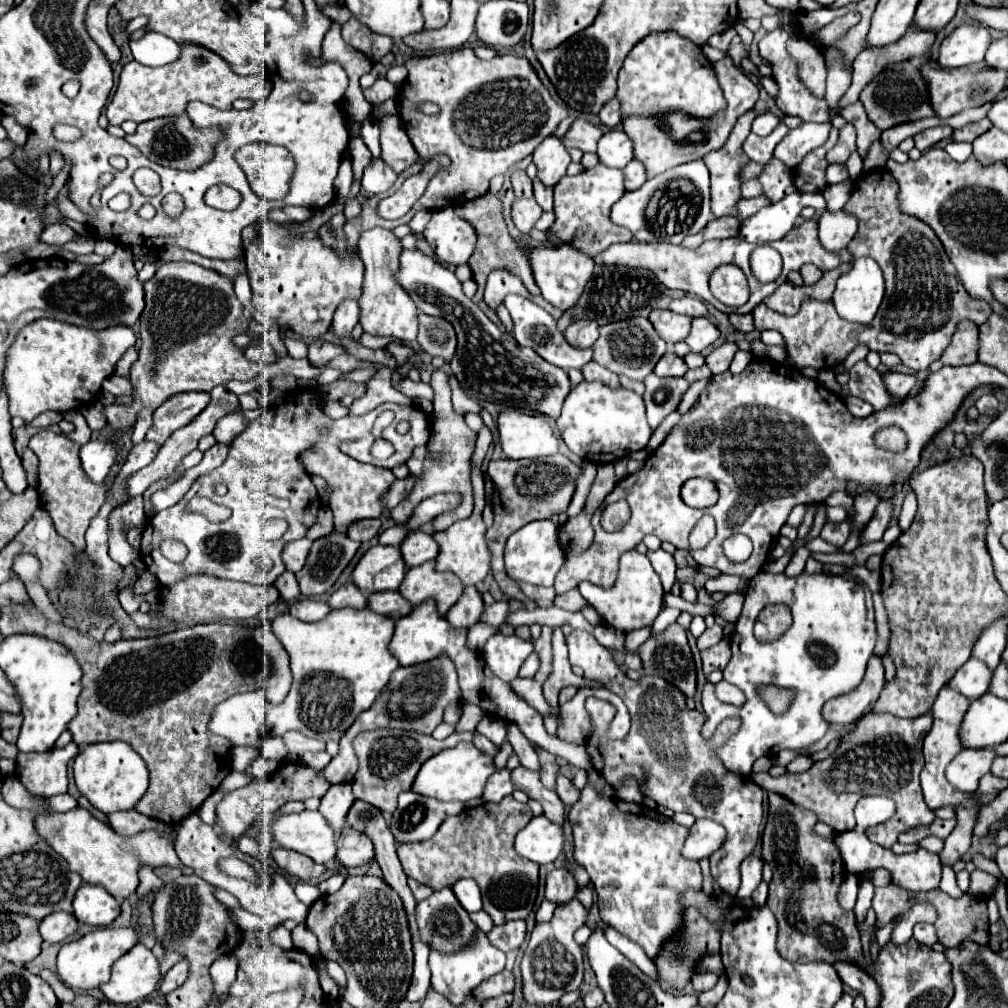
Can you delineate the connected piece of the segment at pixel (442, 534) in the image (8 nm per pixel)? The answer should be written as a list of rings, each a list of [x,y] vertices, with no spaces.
[[[476,467],[471,469],[471,481],[473,486],[473,495],[476,496],[474,501],[473,515],[465,521],[457,521],[453,523],[449,529],[439,531],[433,535],[433,539],[439,545],[439,555],[435,559],[435,569],[437,571],[451,571],[455,573],[463,585],[477,585],[479,581],[485,579],[485,575],[489,573],[491,565],[489,565],[489,549],[485,543],[485,525],[483,525],[482,510],[485,506],[485,489],[483,472]]]

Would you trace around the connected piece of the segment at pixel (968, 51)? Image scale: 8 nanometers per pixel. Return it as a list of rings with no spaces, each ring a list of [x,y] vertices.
[[[961,25],[939,45],[937,63],[947,69],[979,63],[983,61],[989,43],[991,35],[983,25]]]

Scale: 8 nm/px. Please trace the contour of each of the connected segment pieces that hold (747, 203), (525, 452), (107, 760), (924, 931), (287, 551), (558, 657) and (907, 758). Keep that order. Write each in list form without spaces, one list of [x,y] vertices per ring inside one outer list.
[[[761,195],[761,197],[757,197],[757,199],[743,199],[743,201],[739,201],[739,217],[741,219],[745,219],[747,215],[753,215],[753,213],[757,213],[759,209],[763,209],[763,207],[767,207],[767,205],[771,205],[771,201],[765,197],[765,195]]]
[[[505,411],[499,413],[497,427],[501,449],[511,459],[537,459],[559,451],[559,439],[543,417]]]
[[[125,741],[87,745],[73,763],[73,777],[81,795],[85,795],[95,809],[107,815],[135,809],[149,787],[149,773],[143,759]]]
[[[919,923],[917,925],[917,941],[919,943],[925,943],[925,945],[935,945],[937,943],[937,933],[935,933],[935,927],[933,925],[927,925],[927,923]]]
[[[297,539],[297,541],[287,543],[287,547],[281,553],[285,567],[289,571],[293,571],[293,573],[301,571],[303,565],[305,565],[305,559],[309,555],[309,549],[311,549],[311,541],[309,539]]]
[[[553,627],[553,671],[549,679],[543,683],[543,695],[547,703],[552,707],[559,706],[559,691],[565,685],[574,685],[576,687],[600,687],[599,682],[591,682],[584,677],[577,677],[571,671],[569,659],[567,659],[567,645],[561,627]]]
[[[871,715],[859,719],[859,725],[849,733],[841,745],[823,761],[815,761],[805,773],[785,773],[783,777],[771,777],[769,773],[751,773],[751,779],[769,793],[783,795],[799,807],[807,807],[819,821],[833,827],[835,833],[855,829],[853,809],[863,795],[887,795],[895,801],[895,815],[887,819],[887,827],[869,827],[867,837],[881,845],[891,847],[897,835],[905,829],[927,825],[935,819],[935,813],[925,805],[919,787],[919,773],[923,769],[923,755],[919,763],[919,747],[933,717],[921,715],[915,719],[901,719],[895,715]]]

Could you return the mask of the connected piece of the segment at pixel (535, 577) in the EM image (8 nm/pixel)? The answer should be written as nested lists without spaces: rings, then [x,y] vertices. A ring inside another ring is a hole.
[[[533,521],[515,531],[505,545],[505,569],[513,581],[525,581],[539,587],[553,587],[555,573],[565,561],[563,549],[559,547],[557,525],[553,521]]]

